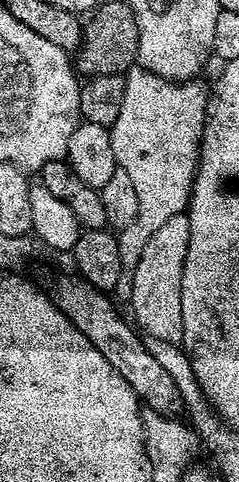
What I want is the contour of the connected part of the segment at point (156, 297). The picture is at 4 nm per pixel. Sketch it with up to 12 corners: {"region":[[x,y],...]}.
{"region":[[188,214],[144,240],[133,267],[136,326],[183,341]]}

